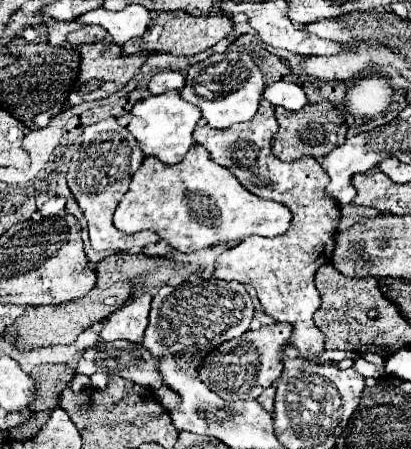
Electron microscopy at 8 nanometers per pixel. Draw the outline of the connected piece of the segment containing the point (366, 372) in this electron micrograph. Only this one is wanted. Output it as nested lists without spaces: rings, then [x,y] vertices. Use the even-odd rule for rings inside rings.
[[[362,358],[355,359],[355,369],[357,369],[357,371],[359,371],[359,373],[365,378],[374,378],[377,380],[385,375],[384,368],[372,366],[371,363]]]

